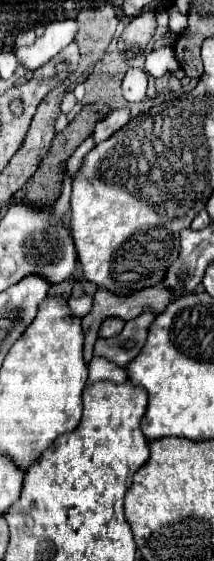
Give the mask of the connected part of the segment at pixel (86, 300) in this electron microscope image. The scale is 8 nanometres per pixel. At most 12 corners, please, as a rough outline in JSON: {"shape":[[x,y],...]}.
{"shape":[[82,295],[70,301],[72,313],[78,317],[88,315],[94,303],[92,295]]}

